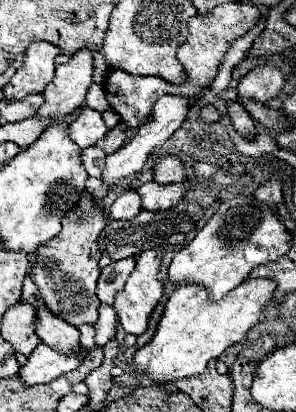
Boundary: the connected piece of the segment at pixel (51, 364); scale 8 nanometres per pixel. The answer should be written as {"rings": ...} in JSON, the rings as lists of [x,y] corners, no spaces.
{"rings":[[[39,344],[33,354],[27,358],[27,364],[19,370],[19,376],[23,376],[25,384],[47,384],[55,378],[59,378],[65,372],[75,370],[87,356],[85,348],[79,348],[77,354],[61,354],[47,344]]]}

